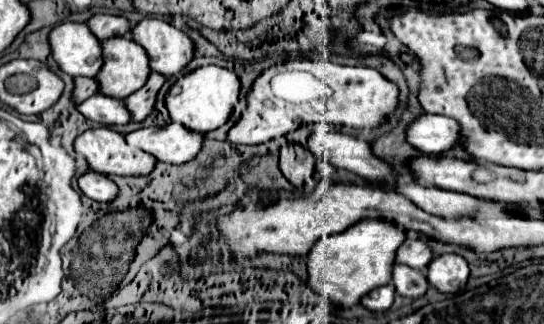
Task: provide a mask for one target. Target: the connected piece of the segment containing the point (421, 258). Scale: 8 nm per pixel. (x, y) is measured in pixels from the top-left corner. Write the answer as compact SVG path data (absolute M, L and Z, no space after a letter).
M407 239L403 247L399 247L395 261L403 265L411 265L413 269L425 269L431 261L431 249L423 239Z

